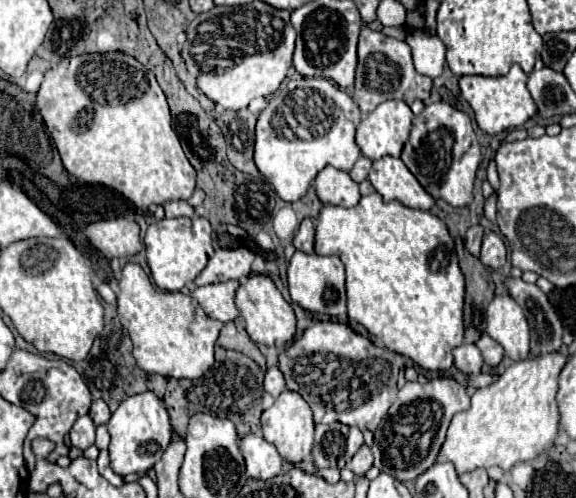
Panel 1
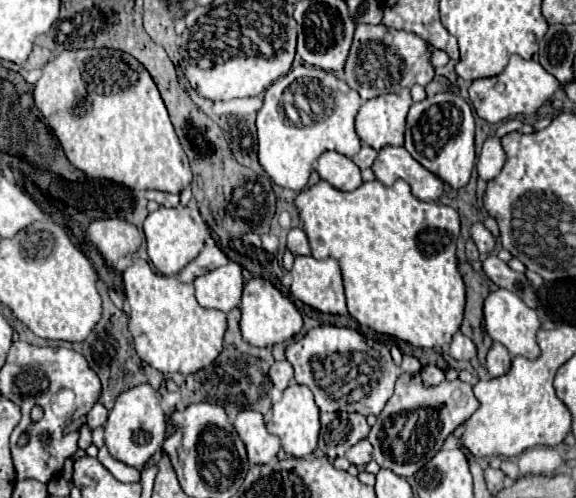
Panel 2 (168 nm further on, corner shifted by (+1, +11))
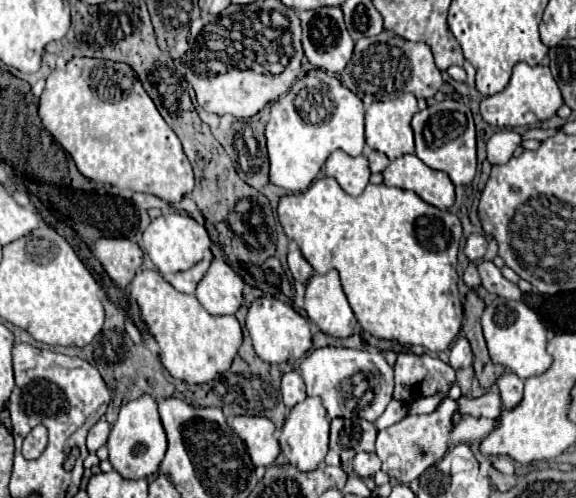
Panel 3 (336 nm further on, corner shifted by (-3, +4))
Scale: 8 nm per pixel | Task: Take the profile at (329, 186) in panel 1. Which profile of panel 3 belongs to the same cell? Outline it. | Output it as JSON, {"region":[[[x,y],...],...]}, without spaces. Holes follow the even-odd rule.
{"region":[[[334,151],[326,161],[326,175],[334,177],[348,195],[360,195],[370,179],[366,155],[350,157],[344,151]]]}

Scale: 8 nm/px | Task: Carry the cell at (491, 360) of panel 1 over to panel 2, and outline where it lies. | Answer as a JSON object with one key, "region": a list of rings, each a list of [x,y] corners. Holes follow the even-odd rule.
{"region":[[[492,342],[486,356],[486,370],[492,378],[502,376],[510,368],[510,354],[500,342]]]}

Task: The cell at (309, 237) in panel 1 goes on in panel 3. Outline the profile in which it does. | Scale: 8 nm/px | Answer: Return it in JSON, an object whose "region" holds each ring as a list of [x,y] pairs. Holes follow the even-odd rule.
{"region":[[[296,247],[288,253],[288,267],[290,267],[290,271],[292,271],[294,279],[296,279],[296,281],[300,281],[302,285],[306,285],[306,283],[308,283],[308,279],[314,275],[312,265],[302,257],[300,249],[296,249]]]}

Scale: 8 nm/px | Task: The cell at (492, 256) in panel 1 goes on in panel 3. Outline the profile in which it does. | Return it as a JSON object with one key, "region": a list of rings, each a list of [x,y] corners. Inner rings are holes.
{"region":[[[470,235],[468,241],[466,241],[466,247],[464,247],[464,255],[472,261],[472,263],[478,263],[484,259],[484,253],[486,253],[486,239],[482,235]]]}

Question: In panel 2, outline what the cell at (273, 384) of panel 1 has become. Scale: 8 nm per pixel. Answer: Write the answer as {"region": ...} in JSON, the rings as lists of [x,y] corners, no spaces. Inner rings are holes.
{"region":[[[282,360],[282,362],[274,362],[274,364],[270,366],[270,372],[268,372],[272,384],[274,384],[278,390],[284,390],[284,388],[290,384],[292,374],[294,374],[292,364],[288,364],[286,360]]]}

